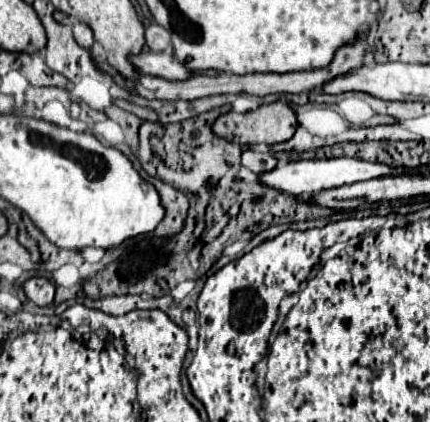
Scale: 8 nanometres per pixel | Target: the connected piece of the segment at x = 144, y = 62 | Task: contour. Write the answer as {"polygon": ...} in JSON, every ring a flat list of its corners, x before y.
{"polygon":[[166,49,164,53,152,53,152,51,142,51,140,55,130,59,132,65,136,65,140,69,140,73,144,75,156,75,168,81,184,81,190,79,194,73,184,67,184,63,180,63,174,55,172,49]]}

